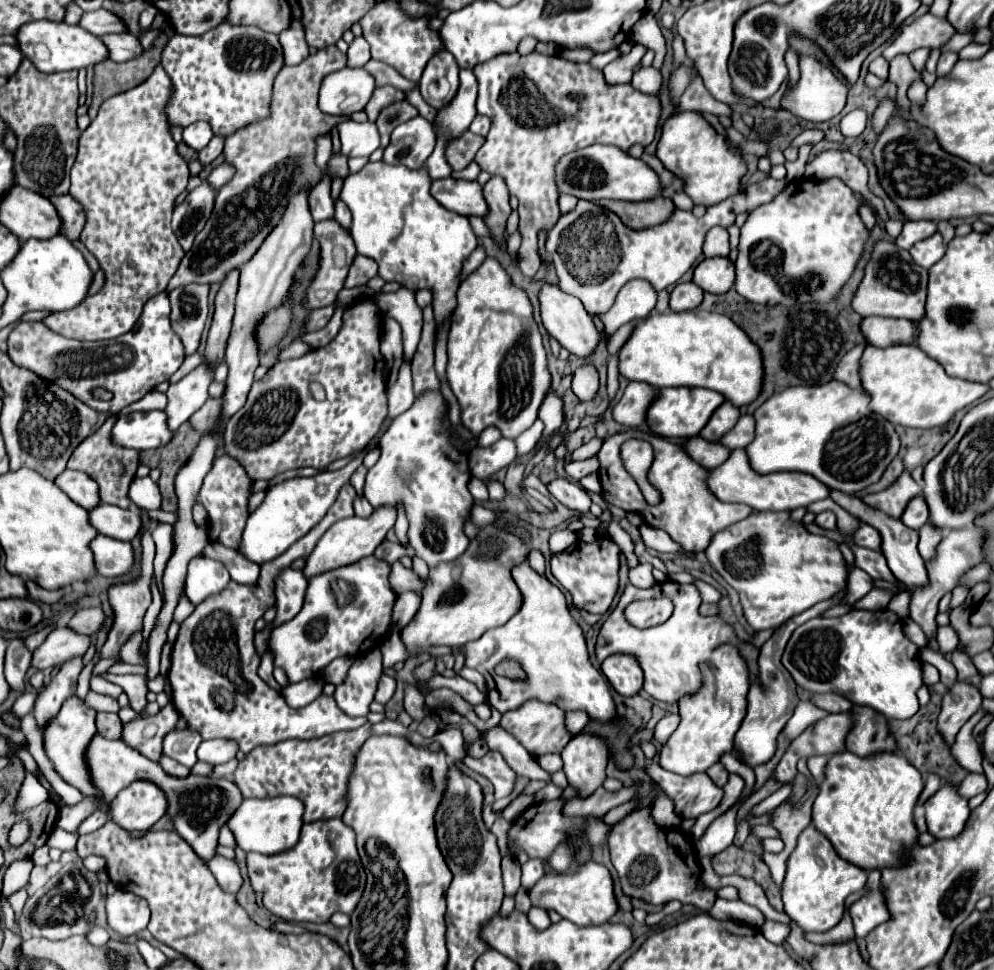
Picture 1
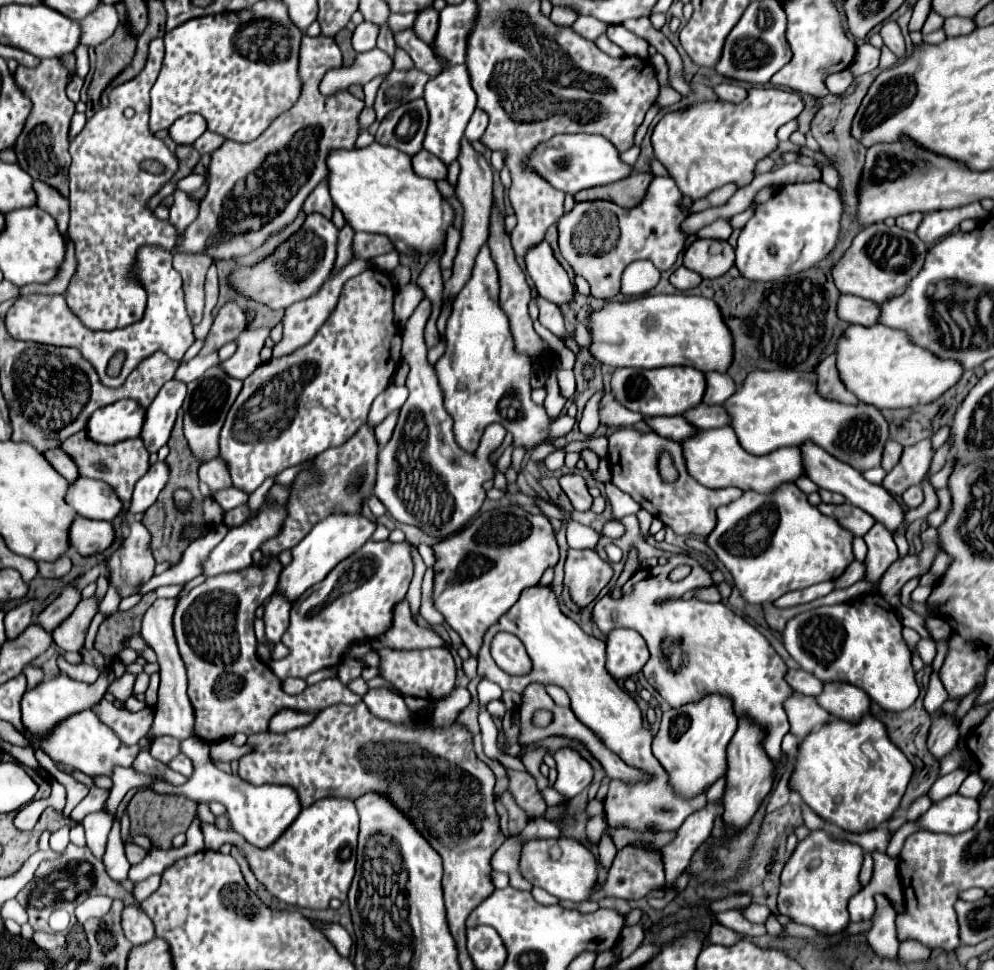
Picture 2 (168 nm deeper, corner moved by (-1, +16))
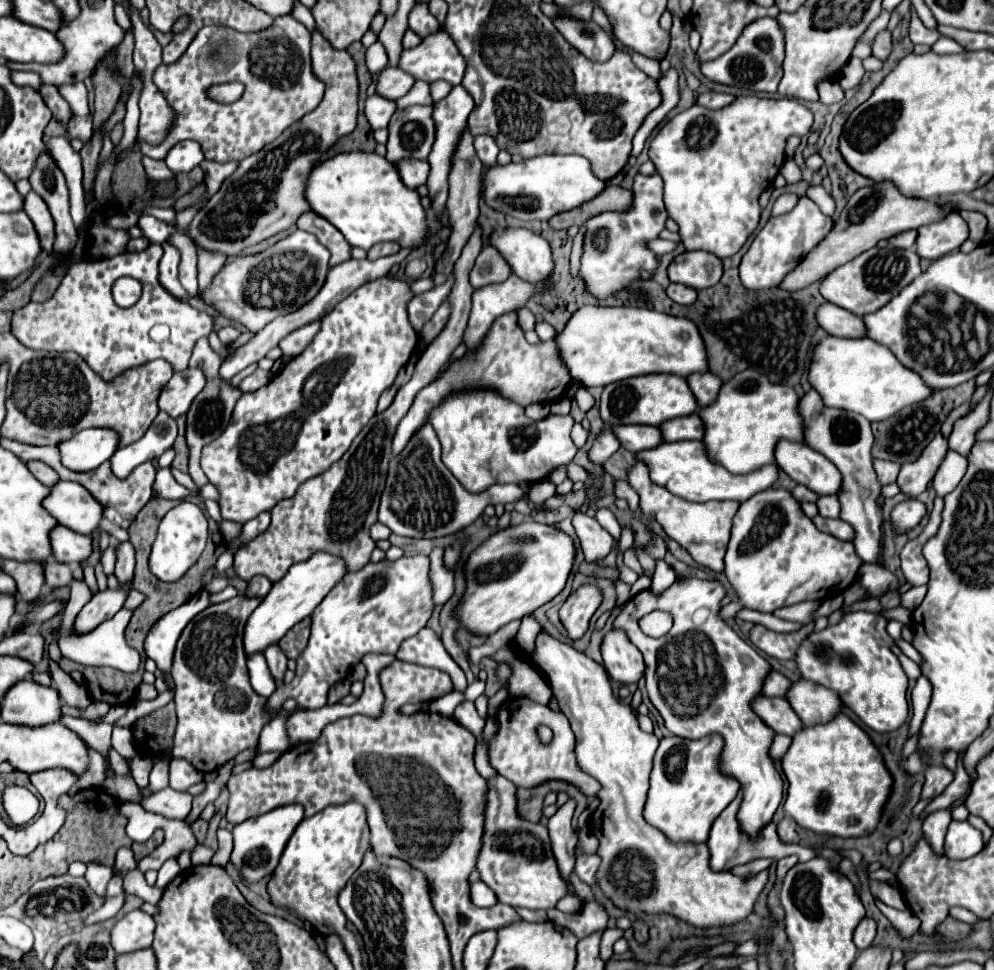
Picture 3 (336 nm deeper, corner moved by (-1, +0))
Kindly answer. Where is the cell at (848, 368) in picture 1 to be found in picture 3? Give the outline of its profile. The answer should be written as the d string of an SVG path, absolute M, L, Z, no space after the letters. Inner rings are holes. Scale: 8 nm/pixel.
M809 390L801 398L801 416L805 420L805 440L811 448L821 452L829 458L843 476L843 492L839 494L841 500L841 518L855 528L855 550L863 562L877 562L879 556L879 538L881 538L881 512L875 504L881 484L875 478L875 470L871 464L871 446L873 446L873 432L871 422L859 414L849 414L839 408L829 408L823 404L817 390Z

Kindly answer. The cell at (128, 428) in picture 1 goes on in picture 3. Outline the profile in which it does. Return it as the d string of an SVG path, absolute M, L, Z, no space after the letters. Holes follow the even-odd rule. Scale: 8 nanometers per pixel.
M93 428L81 430L71 440L61 442L63 466L75 472L87 472L109 460L119 448L119 436L113 428Z

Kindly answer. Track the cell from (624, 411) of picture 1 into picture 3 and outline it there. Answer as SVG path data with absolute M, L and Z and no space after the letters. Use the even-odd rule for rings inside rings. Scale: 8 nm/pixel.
M605 424L603 430L601 430L601 432L597 434L597 438L593 440L593 446L591 446L591 450L589 450L589 458L591 458L593 462L597 462L597 464L603 464L613 452L619 450L619 446L621 446L621 444L619 444L613 428Z

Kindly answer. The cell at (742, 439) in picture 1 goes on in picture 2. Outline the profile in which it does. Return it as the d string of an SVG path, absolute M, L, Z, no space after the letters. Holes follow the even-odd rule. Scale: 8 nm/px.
M697 404L697 408L689 408L683 418L693 424L695 428L707 430L707 428L721 428L729 426L729 416L723 410L723 406L707 406L707 404Z

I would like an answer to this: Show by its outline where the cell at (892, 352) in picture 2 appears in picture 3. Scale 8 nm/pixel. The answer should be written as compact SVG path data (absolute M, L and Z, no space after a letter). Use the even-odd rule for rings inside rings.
M827 336L813 352L809 368L811 386L831 408L843 408L865 416L869 422L881 422L909 404L927 400L935 390L925 386L921 376L901 366L889 348L869 338L835 338Z

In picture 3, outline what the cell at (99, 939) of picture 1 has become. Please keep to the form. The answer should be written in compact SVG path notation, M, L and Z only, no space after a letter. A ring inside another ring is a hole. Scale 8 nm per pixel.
M125 894L115 896L115 898L107 898L107 900L105 900L105 904L103 904L97 912L89 914L89 918L85 918L85 920L83 920L83 924L85 924L85 926L91 926L91 924L105 922L105 920L113 918L113 916L119 912L119 908L123 906L123 900L125 900Z

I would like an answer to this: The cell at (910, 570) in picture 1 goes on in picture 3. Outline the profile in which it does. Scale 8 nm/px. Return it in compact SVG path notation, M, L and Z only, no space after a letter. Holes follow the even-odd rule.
M781 440L775 448L775 462L797 484L807 486L819 496L831 496L841 490L839 470L821 452L807 444Z

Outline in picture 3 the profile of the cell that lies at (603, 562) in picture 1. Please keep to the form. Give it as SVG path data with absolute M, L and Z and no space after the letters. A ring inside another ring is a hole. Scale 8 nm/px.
M583 584L563 602L559 618L567 628L567 636L577 640L587 632L589 620L603 600L603 592L595 584Z

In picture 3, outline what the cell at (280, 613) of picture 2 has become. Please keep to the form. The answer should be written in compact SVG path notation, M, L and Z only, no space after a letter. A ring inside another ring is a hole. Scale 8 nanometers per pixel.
M271 644L271 646L265 650L265 658L267 658L267 664L269 664L271 676L273 676L275 680L281 680L281 678L283 678L283 672L287 670L287 656L281 652L279 644Z

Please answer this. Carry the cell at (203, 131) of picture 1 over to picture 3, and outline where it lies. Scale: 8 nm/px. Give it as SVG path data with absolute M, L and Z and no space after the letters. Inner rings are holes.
M183 140L181 144L175 144L165 158L165 162L173 170L173 174L189 172L191 168L199 166L201 160L203 160L203 152L195 140Z

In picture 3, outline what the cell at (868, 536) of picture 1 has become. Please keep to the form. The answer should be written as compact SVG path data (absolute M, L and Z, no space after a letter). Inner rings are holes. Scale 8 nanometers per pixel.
M815 516L813 524L821 532L827 532L827 534L839 538L839 540L853 540L853 526L845 524L845 520L841 520L841 518L831 520L831 518L823 518L823 516Z

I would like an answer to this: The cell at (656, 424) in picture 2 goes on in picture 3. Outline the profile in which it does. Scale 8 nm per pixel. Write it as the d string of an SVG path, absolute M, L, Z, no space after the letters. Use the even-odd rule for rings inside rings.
M617 426L613 428L621 446L631 450L631 452L641 452L641 450L651 450L657 448L663 442L661 430L659 428L649 428L649 426Z

